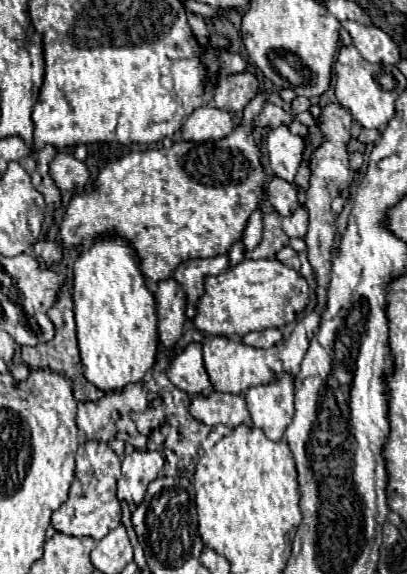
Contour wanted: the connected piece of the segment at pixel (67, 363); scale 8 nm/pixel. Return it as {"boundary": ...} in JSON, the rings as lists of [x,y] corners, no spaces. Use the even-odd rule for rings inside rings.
{"boundary":[[[61,287],[61,295],[57,295],[57,301],[53,303],[53,307],[49,309],[49,319],[55,327],[55,337],[49,343],[43,345],[35,345],[35,347],[21,347],[21,359],[31,367],[31,369],[45,369],[49,367],[55,373],[65,375],[71,385],[73,385],[73,395],[79,403],[83,401],[99,401],[105,393],[101,389],[97,389],[95,385],[91,385],[85,377],[83,377],[83,363],[81,363],[77,337],[76,323],[73,319],[73,301],[71,301],[71,293],[67,287]]]}

